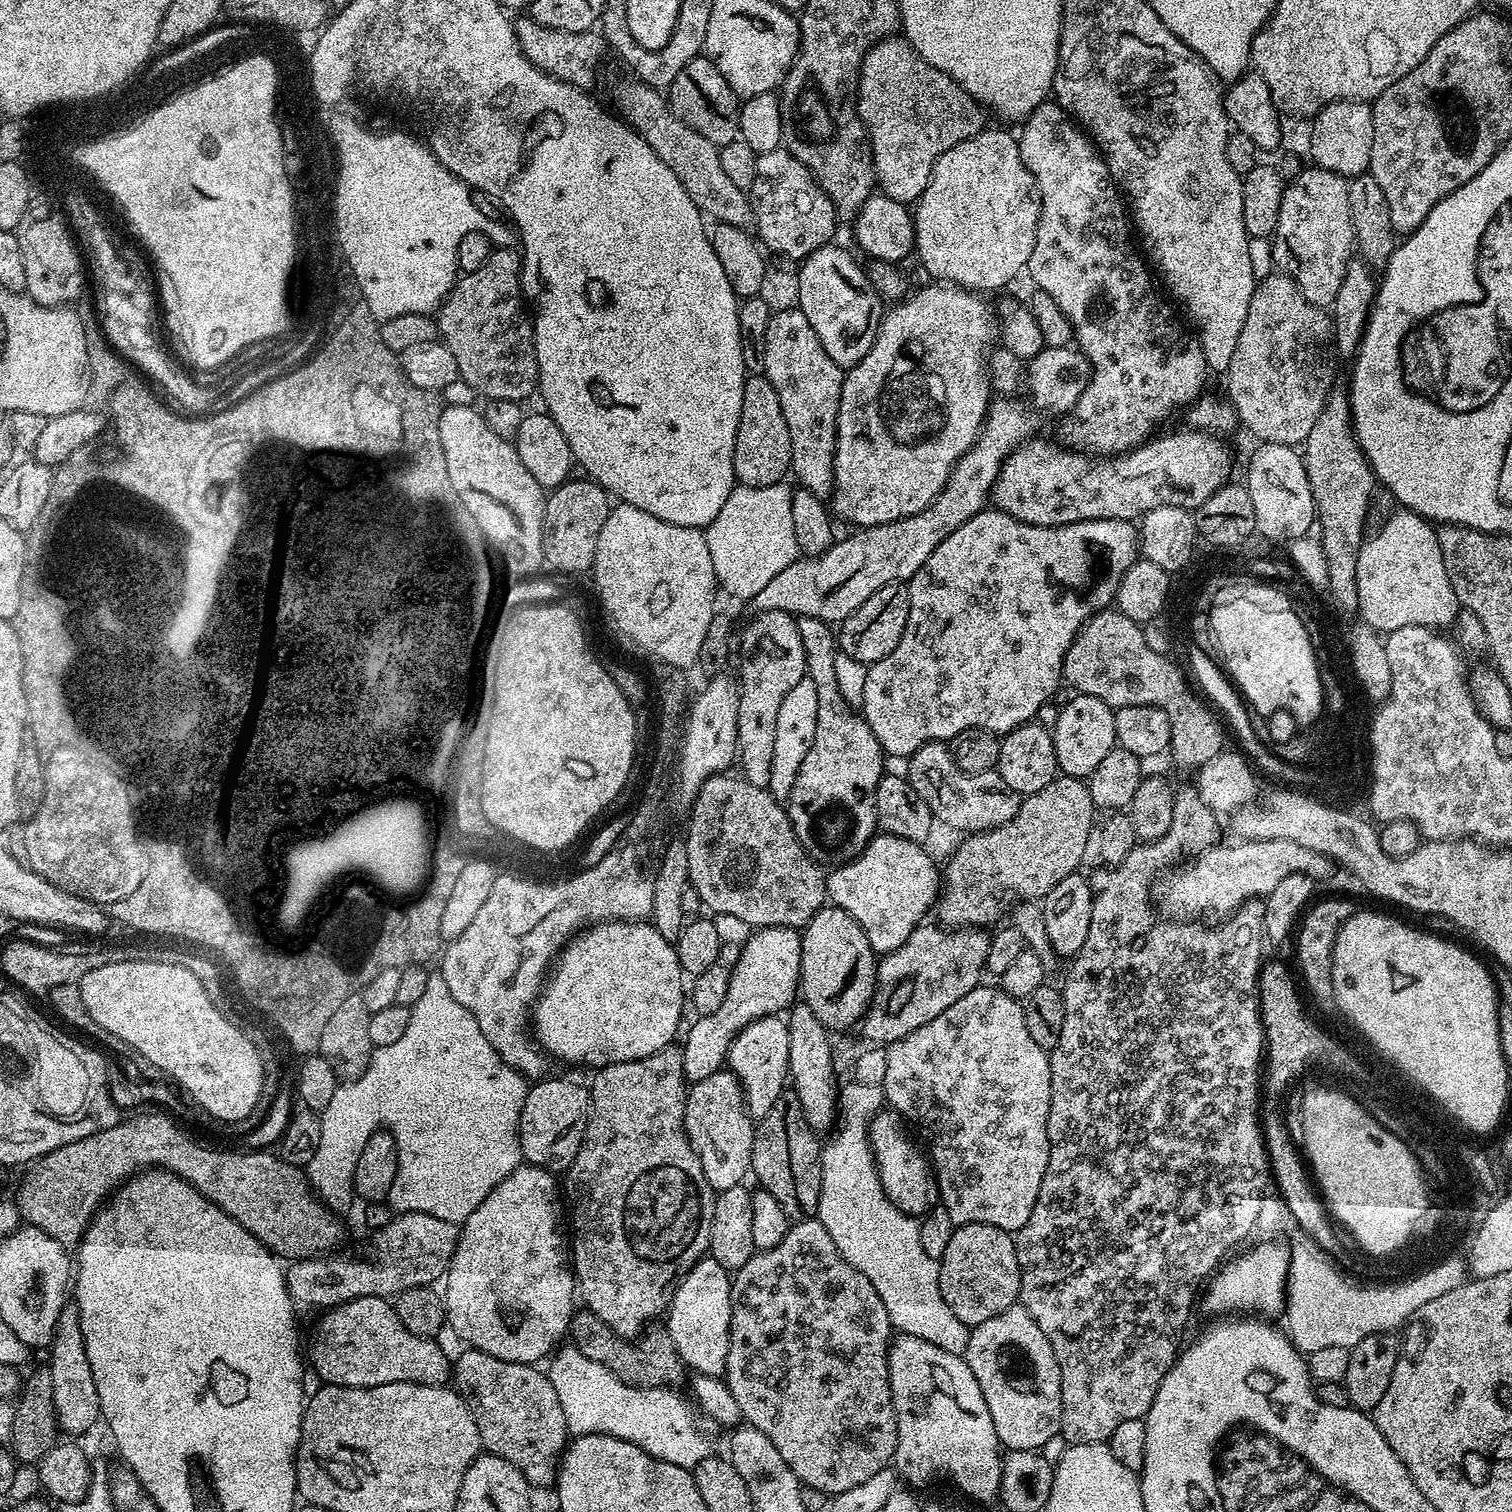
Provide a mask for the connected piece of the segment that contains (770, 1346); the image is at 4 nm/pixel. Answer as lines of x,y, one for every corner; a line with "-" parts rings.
818,1218
797,1219
789,1227
786,1238
778,1242
778,1246
765,1252
753,1252
746,1266
735,1269
731,1282
730,1350
724,1371
730,1394
734,1394
734,1399
738,1401
741,1417
770,1438
783,1461
806,1487
814,1487
815,1490
827,1494
837,1494
861,1485
872,1474
889,1467
896,1454
896,1411
888,1377
888,1345
894,1334
892,1320
886,1306
882,1306
882,1298
878,1298
878,1290
874,1290
870,1278
866,1278
866,1274
846,1262
834,1238
830,1238
826,1226

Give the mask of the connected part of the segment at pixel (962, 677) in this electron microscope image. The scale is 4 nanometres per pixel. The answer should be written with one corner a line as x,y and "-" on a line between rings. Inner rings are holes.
985,510
974,514
974,518
970,518
970,522
962,522
962,526
958,526
958,530
954,530
954,534
950,534
950,538
946,538
942,542
938,542
938,546
934,550
934,554
930,554
930,558
926,558
926,562
922,562
922,566
911,580
907,581
906,587
908,590
908,617
906,618
906,630
902,634
902,638
898,642
898,646
894,646
894,650
890,650
890,654
886,654
886,658
882,658
878,662
867,665
865,674
865,685
862,688
862,696
859,700
859,707
862,709
864,720
870,726
870,730
874,734
874,738
878,738
880,747
884,749
888,756
903,756
911,757
913,752
916,752
924,744
933,742
947,742
954,738
954,734
958,734
967,728
981,728
982,730
990,730
997,734
1007,734
1012,729
1017,728
1020,724
1027,724
1033,719
1032,716
1048,699
1052,696
1052,691
1059,684
1062,684
1062,669
1064,667
1064,655
1068,647
1074,642
1074,638
1080,632
1080,627
1084,625
1093,614
1105,611
1115,601
1116,591
1120,585
1120,579
1126,574
1126,570
1130,570
1130,566
1135,564
1138,559
1138,528
1131,520
1119,520
1118,518
1102,518
1101,520
1083,520
1082,522
1074,522
1073,524
1063,524
1057,528
1050,526
1034,526
1027,524
1021,520
1014,519
1010,514
998,512
995,510
-
1048,576
1056,584
1061,584
1064,588
1069,588
1072,591
1072,597
1069,600
1048,600

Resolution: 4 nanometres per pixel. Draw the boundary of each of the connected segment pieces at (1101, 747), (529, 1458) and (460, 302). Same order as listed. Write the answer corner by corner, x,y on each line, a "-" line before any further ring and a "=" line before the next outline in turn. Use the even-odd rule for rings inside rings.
1083,694
1073,697
1056,716
1056,728
1051,729
1052,744
1056,748
1056,762
1063,775
1087,778
1096,769
1098,762
1102,762
1102,758
1106,758
1106,754
1117,747
1116,714
1109,701
=
468,1348
457,1360
455,1357
454,1388
461,1396
470,1397
481,1445
491,1455
510,1462
533,1489
551,1489
556,1483
560,1458
566,1451
570,1433
566,1414
562,1414
562,1402
558,1402
558,1394
554,1394
547,1375
538,1369
=
493,247
492,253
486,262
482,262
482,266
478,266
478,270
465,272
457,279
447,299
438,309
438,336
447,344
454,358
458,358
460,379
468,382
477,394
486,396
489,401
508,399
524,402
531,392
537,391
540,378
534,324
529,317
528,320
524,317
526,300
520,282
522,256
513,248

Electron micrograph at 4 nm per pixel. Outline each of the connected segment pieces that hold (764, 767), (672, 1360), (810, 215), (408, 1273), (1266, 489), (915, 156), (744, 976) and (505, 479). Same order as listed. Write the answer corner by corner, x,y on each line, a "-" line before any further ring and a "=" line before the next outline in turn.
771,612
768,616
761,616
752,628
748,629
747,643
748,659
738,669
738,738
736,739
736,750
738,753
738,768
743,779
748,780
759,788
768,788
773,783
772,759
774,758
774,726
780,699
788,693
799,680
805,679
806,661
804,658
804,647
802,638
796,629
796,620
786,612
=
580,1310
573,1315
570,1340
577,1350
586,1354
586,1358
594,1358
599,1364
606,1366
610,1374
635,1388
672,1388
680,1386
676,1384
684,1380
686,1365
681,1360
667,1327
659,1323
649,1324
635,1340
624,1340
621,1336
616,1336
594,1313
=
781,146
761,152
757,155
758,174
754,174
754,186
750,189
750,199
752,201
752,214
755,223
760,223
758,236
765,245
773,244
776,252
780,256
789,256
795,262
803,261
805,256
809,256
814,249
822,248
833,239
836,232
838,217
836,208
832,205
830,198
820,188
820,183
812,176
812,171
794,154
788,152
787,147
=
421,1212
397,1213
390,1223
377,1229
370,1258
346,1258
330,1254
293,1261
285,1269
285,1284
295,1303
328,1310
358,1297
390,1298
402,1289
423,1287
439,1281
456,1248
459,1227
448,1220
=
1260,442
1255,446
1257,448
1248,460
1246,487
1250,502
1254,502
1256,532
1272,542
1289,542
1304,538
1310,522
1317,519
1316,503
1310,490
1310,478
1306,474
1303,455
1290,444
=
900,34
885,36
864,53
854,92
860,95
855,97
854,107
866,129
875,183
883,195
894,198
899,204
911,205
919,200
930,182
934,162
938,162
938,158
942,158
950,146
958,146
958,142
966,142
986,128
986,112
976,97
954,82
950,74
938,70
938,66
930,66
930,62
926,62
926,58
922,58
911,42
=
758,928
744,944
736,965
731,965
726,998
714,1014
696,1016
682,1043
684,1078
695,1082
721,1071
734,1038
750,1022
783,1013
797,999
800,986
801,933
795,928
=
447,405
440,413
438,425
448,454
452,480
456,480
456,484
472,484
472,488
484,488
484,492
492,492
496,500
504,500
504,504
512,504
512,508
532,508
532,504
536,504
536,496
545,493
545,489
534,482
530,470
522,466
515,447
494,434
483,415
475,410
472,406

